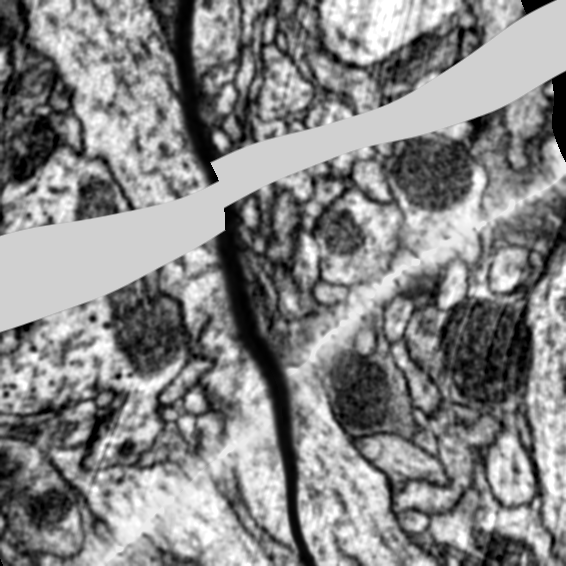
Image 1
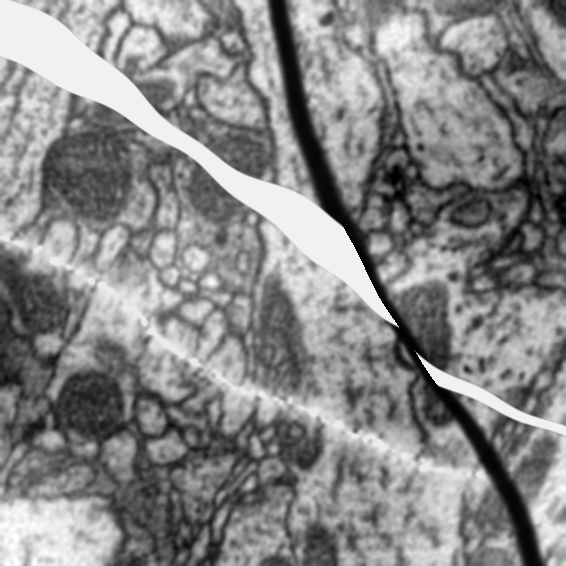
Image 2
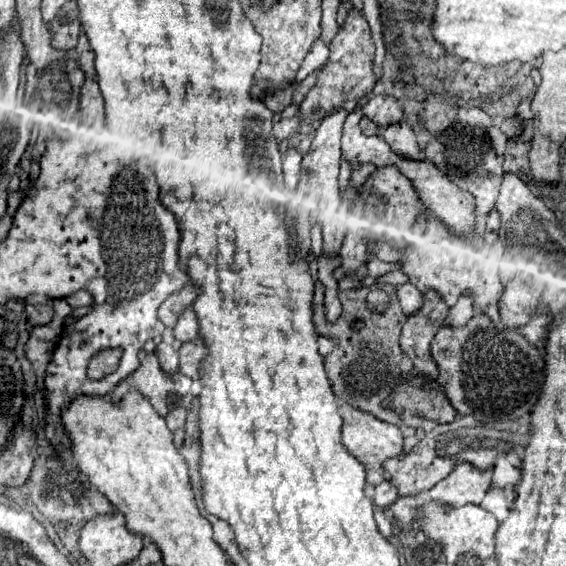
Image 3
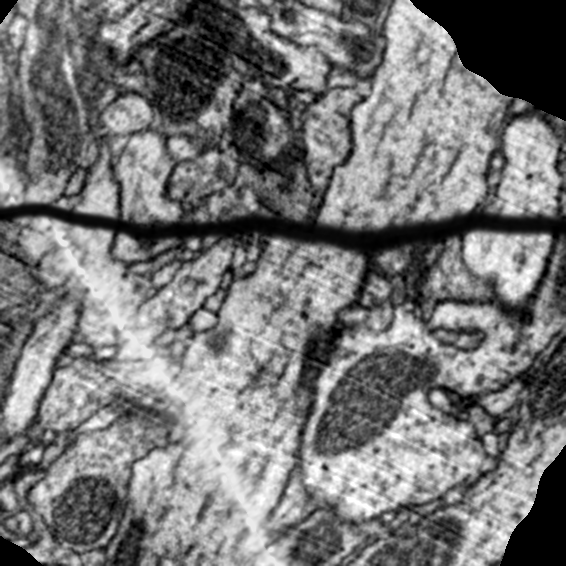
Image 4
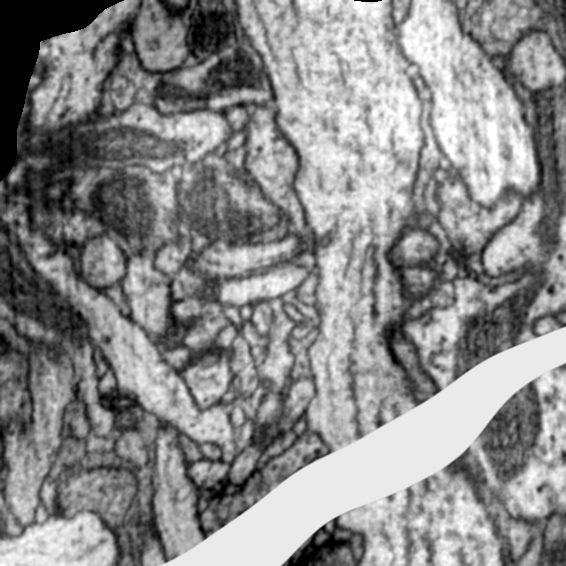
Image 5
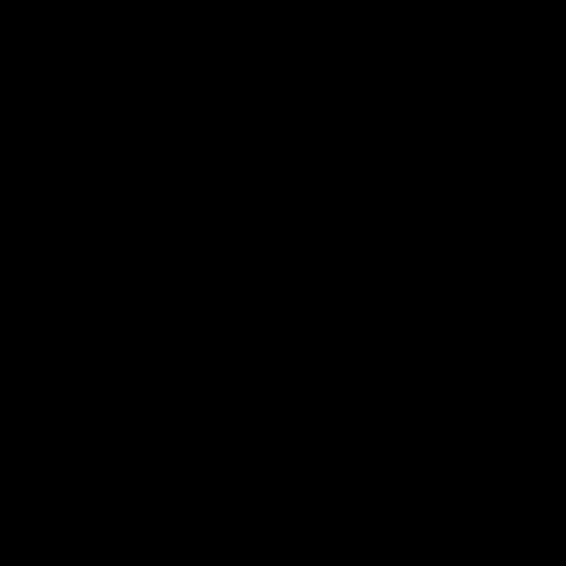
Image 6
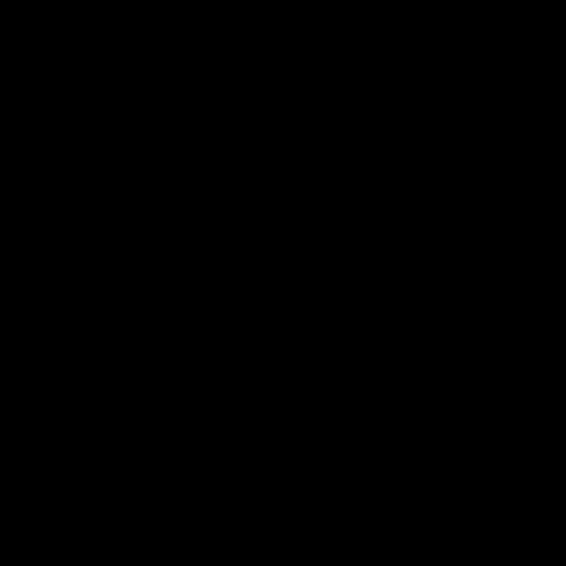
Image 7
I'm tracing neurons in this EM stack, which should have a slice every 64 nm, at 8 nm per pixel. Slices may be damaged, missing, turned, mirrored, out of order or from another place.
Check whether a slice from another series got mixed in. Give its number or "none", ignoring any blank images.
none

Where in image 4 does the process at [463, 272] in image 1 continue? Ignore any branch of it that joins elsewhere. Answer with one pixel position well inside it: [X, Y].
[181, 148]

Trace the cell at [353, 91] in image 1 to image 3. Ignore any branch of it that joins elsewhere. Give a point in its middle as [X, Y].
[437, 115]

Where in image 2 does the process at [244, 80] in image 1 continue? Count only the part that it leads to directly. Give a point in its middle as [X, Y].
[222, 514]

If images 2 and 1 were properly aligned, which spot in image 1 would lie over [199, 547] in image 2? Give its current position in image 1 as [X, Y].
[259, 14]

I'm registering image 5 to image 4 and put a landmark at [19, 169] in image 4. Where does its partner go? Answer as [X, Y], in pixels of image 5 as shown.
[53, 378]

